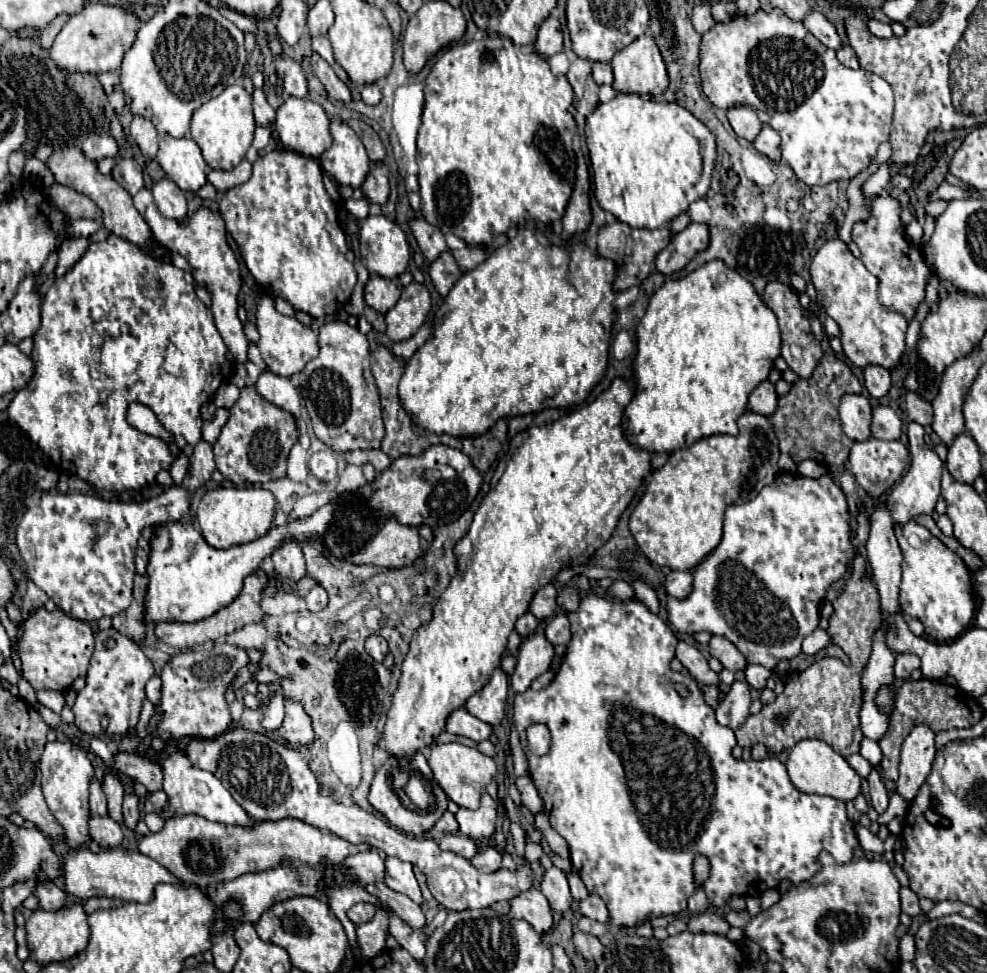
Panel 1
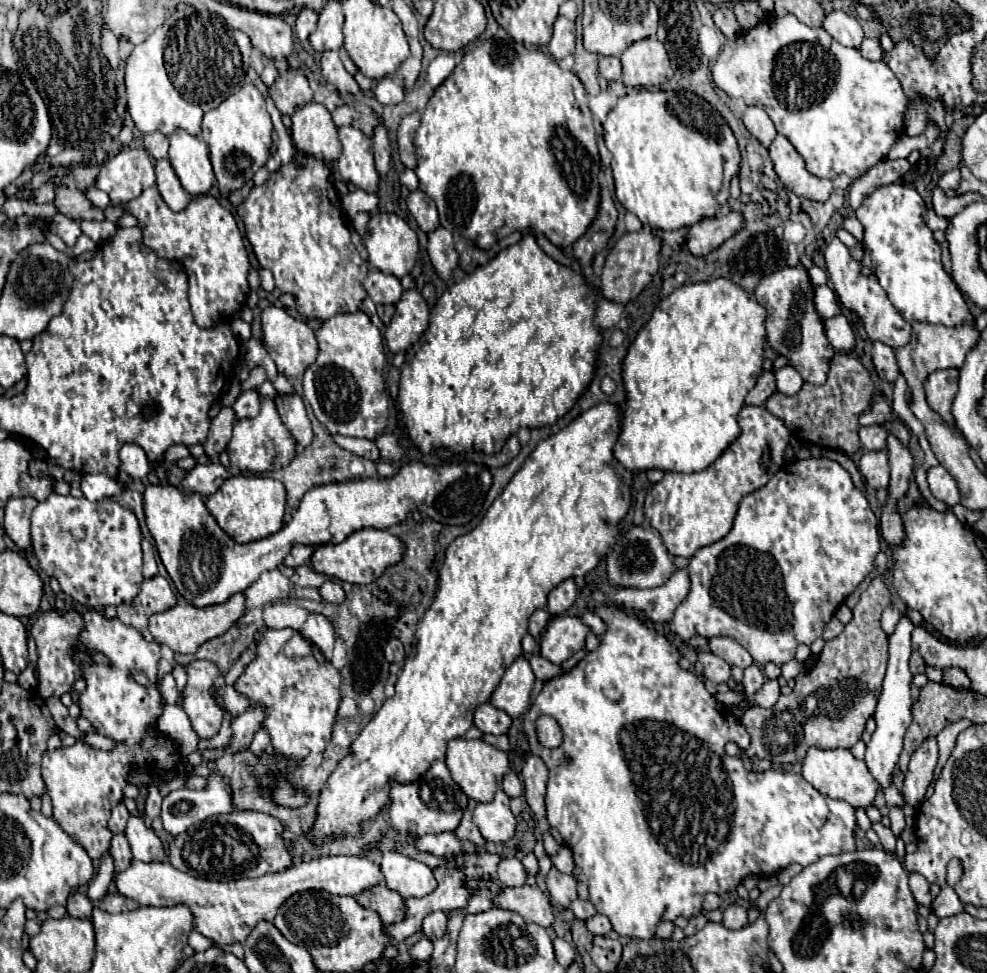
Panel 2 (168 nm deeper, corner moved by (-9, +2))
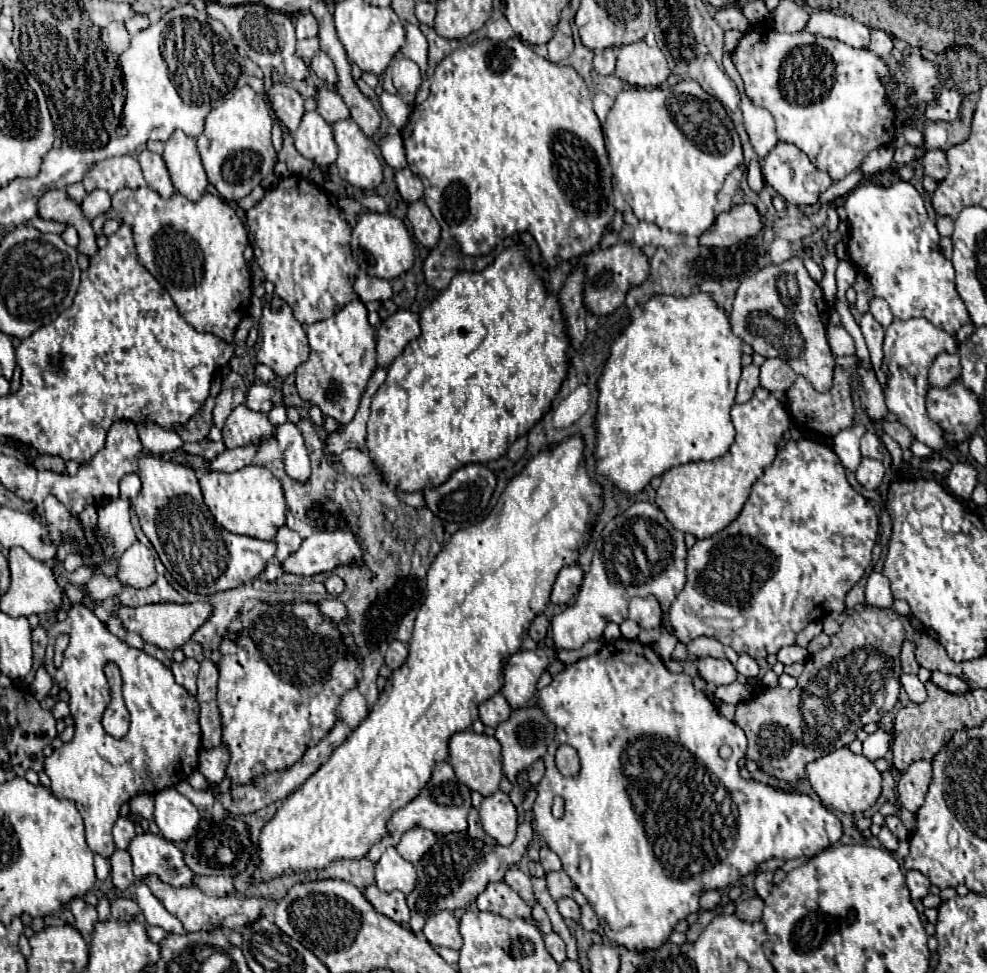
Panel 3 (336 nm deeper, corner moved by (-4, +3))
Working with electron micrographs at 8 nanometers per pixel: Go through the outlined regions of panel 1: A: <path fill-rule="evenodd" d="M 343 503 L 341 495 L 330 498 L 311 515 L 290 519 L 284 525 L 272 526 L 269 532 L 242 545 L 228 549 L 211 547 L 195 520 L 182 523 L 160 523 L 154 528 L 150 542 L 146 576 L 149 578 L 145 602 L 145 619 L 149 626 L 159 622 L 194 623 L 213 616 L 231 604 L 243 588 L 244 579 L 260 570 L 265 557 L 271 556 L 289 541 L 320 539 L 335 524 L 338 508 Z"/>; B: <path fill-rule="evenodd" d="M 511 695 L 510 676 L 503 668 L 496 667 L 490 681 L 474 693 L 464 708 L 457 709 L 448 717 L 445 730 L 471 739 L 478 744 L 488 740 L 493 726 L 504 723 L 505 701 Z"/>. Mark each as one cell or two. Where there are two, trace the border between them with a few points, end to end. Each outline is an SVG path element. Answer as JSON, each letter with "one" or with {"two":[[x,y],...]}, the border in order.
{"A":"one","B":{"two":[[463,708],[466,708],[472,714],[492,726]]}}

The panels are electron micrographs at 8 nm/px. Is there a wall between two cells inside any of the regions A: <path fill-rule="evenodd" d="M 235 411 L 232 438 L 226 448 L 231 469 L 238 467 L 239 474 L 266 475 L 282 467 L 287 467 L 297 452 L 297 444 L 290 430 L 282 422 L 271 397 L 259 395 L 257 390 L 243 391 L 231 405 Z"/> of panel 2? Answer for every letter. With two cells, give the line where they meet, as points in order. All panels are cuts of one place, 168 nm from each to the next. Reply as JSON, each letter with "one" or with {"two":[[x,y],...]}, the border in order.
{"A":{"two":[[261,396],[259,398],[258,412],[254,416],[235,420]]}}

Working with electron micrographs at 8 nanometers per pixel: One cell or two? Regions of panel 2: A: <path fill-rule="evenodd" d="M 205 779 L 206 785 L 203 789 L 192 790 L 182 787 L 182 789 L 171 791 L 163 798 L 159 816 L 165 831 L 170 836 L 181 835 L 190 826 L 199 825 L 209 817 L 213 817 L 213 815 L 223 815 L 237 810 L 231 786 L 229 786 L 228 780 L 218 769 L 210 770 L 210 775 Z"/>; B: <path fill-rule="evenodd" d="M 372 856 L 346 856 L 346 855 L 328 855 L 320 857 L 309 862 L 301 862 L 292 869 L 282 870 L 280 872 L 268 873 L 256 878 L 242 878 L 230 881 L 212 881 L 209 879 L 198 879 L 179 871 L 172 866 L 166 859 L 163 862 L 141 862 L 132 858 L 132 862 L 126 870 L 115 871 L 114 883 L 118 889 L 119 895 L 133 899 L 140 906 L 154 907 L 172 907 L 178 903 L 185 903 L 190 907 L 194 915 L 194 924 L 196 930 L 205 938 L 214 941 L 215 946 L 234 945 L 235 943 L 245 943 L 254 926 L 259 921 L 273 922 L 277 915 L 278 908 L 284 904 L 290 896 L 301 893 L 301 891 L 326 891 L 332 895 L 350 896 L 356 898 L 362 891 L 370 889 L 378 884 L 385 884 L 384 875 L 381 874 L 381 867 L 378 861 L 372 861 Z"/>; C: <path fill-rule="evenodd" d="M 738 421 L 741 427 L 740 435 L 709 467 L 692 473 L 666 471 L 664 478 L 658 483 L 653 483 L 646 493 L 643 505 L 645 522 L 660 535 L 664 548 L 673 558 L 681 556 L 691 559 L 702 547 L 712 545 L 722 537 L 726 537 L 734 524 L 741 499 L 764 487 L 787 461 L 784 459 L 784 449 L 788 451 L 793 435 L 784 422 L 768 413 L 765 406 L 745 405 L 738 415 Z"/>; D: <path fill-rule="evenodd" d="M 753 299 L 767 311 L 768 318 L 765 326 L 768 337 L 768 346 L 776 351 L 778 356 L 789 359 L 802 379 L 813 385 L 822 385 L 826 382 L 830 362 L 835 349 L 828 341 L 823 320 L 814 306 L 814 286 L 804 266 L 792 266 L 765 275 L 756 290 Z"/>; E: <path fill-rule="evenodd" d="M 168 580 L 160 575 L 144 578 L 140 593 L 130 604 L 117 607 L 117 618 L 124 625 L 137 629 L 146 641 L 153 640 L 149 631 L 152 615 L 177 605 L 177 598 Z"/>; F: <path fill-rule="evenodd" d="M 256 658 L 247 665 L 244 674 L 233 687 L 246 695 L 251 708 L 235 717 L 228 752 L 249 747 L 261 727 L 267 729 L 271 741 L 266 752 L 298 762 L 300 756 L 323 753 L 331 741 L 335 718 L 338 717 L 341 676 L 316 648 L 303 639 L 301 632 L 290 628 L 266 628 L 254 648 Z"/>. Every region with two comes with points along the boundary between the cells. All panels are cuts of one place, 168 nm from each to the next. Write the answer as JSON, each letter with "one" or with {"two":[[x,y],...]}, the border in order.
{"A":"one","B":"one","C":"one","D":"one","E":"one","F":{"two":[[251,706],[262,704],[266,708],[263,726]]}}

